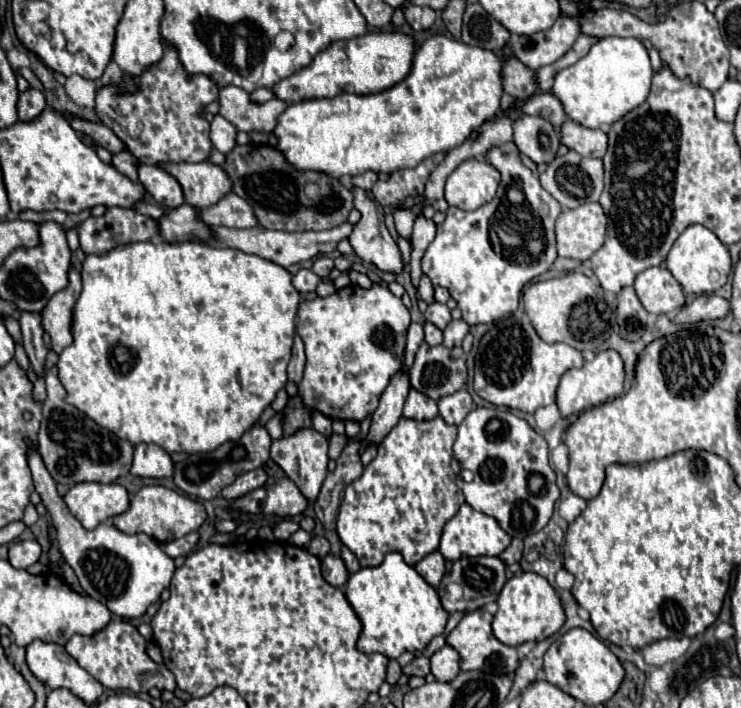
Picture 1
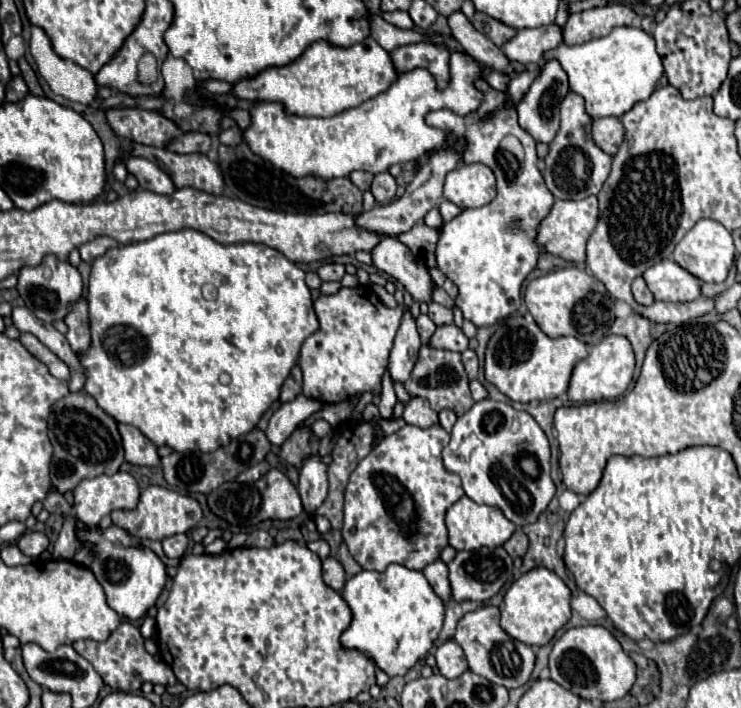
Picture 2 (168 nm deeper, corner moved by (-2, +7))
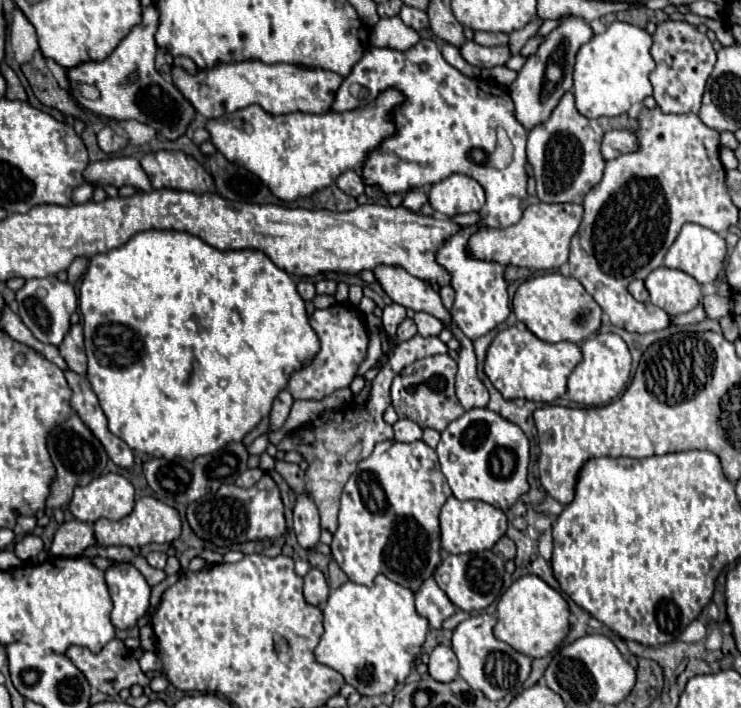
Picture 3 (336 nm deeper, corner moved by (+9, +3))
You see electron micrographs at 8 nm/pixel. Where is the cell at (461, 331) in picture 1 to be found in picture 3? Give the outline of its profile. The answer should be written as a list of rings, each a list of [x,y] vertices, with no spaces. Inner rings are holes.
[[[416,334],[412,340],[398,342],[394,346],[394,354],[390,356],[388,364],[384,364],[384,368],[372,380],[372,390],[370,390],[368,402],[354,406],[356,414],[344,414],[346,408],[326,410],[314,422],[308,422],[306,426],[288,432],[282,438],[282,442],[276,446],[278,450],[284,450],[284,452],[286,450],[296,450],[308,462],[306,494],[314,500],[314,504],[316,504],[316,508],[320,512],[320,524],[322,524],[324,530],[328,530],[332,534],[336,532],[336,526],[338,526],[336,516],[338,516],[338,510],[340,510],[340,496],[342,496],[346,480],[352,476],[352,472],[356,470],[358,462],[362,458],[368,458],[378,442],[384,442],[384,440],[392,438],[392,426],[388,426],[382,420],[386,408],[390,406],[390,384],[392,384],[392,378],[402,368],[412,364],[414,360],[420,360],[424,356],[434,356],[434,354],[446,354],[446,352],[448,352],[446,344],[440,338],[436,338],[436,336],[422,338],[420,334]],[[352,448],[360,448],[356,460],[348,460],[346,458]]]

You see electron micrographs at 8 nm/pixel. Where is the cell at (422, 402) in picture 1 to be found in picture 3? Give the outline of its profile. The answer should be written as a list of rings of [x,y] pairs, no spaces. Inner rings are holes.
[[[404,418],[394,424],[394,440],[396,442],[416,442],[420,438],[422,438],[422,428],[416,422]]]

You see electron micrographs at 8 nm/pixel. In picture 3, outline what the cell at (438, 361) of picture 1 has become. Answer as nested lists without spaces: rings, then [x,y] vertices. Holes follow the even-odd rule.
[[[436,354],[406,366],[392,382],[392,406],[398,418],[406,416],[420,428],[436,428],[442,432],[452,420],[464,414],[464,408],[454,394],[454,376],[456,360],[448,354]]]

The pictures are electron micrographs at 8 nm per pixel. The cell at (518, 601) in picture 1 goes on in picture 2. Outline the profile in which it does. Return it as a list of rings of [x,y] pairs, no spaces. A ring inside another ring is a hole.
[[[539,566],[525,572],[519,580],[515,580],[501,606],[501,628],[515,640],[521,640],[529,646],[545,646],[553,640],[555,632],[567,624],[571,618],[571,590],[567,584],[551,570]]]

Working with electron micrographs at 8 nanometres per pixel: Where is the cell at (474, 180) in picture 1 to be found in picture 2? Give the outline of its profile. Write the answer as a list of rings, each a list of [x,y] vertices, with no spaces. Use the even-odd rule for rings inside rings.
[[[459,164],[447,174],[443,196],[459,208],[479,208],[495,198],[495,174],[485,164]]]

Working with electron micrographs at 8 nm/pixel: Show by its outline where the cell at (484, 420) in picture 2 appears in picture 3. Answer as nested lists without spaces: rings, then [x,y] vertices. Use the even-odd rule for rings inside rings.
[[[472,408],[442,432],[436,454],[458,500],[482,500],[508,510],[528,492],[528,438],[524,432],[488,408]]]

